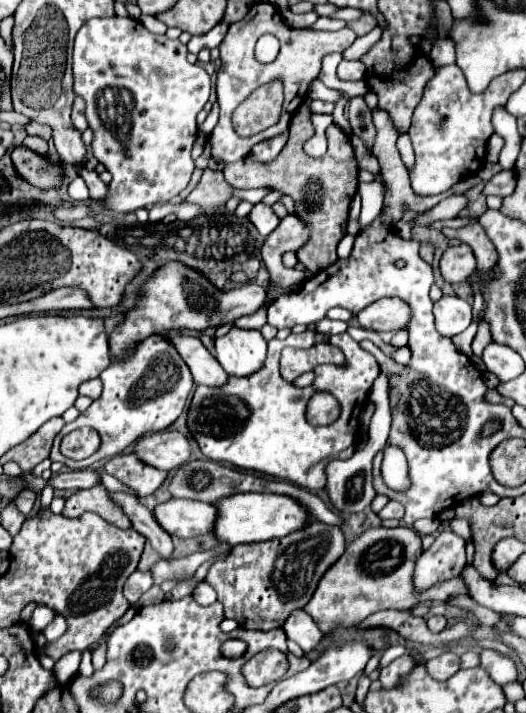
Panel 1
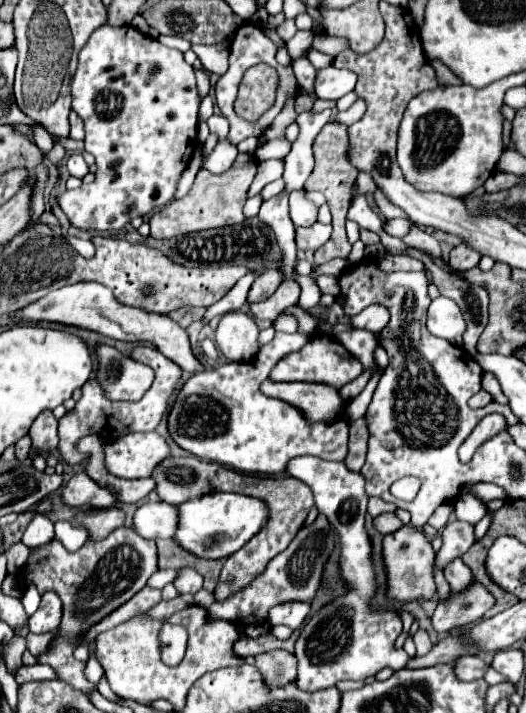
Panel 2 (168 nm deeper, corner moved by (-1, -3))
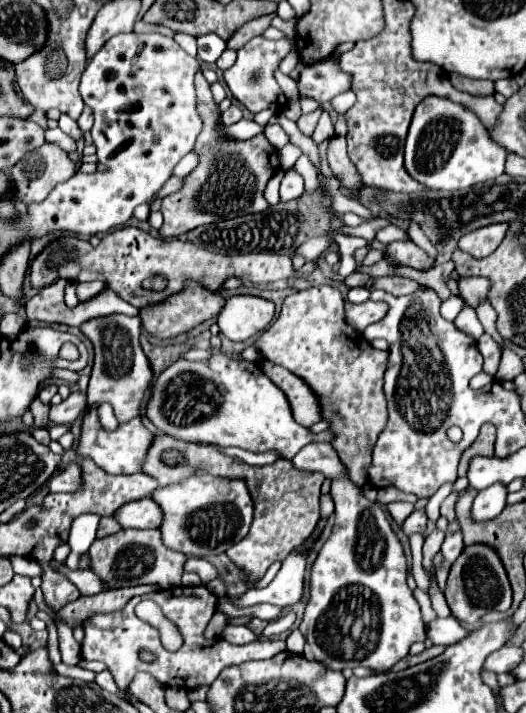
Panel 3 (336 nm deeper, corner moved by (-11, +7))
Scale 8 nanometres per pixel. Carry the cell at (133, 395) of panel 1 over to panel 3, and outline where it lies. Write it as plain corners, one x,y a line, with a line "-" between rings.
74,391
74,393
70,393
70,397
66,401
50,407
50,421
56,425
74,423
78,417
82,417
86,413
86,409
88,409
86,395
80,391

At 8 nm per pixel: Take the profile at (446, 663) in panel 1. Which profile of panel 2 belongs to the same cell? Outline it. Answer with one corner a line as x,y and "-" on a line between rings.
466,655
466,657
458,659
458,663
456,663
456,675
462,681
476,681
476,679
484,677
488,667
490,665
486,663
484,657
480,657
480,655

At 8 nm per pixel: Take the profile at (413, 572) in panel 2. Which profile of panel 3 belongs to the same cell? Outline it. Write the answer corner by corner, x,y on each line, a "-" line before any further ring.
422,509
422,511
414,511
414,513
402,523
402,531
404,531
408,537
414,535
414,533
424,535
424,527
426,527
426,523
428,523
428,519
426,519
424,509

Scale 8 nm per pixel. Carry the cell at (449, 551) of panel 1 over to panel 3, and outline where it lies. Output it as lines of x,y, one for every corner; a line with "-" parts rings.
492,485
492,489
484,489
476,495
470,517
474,523
490,521
492,517
498,517
500,511
506,507
506,487
504,485

